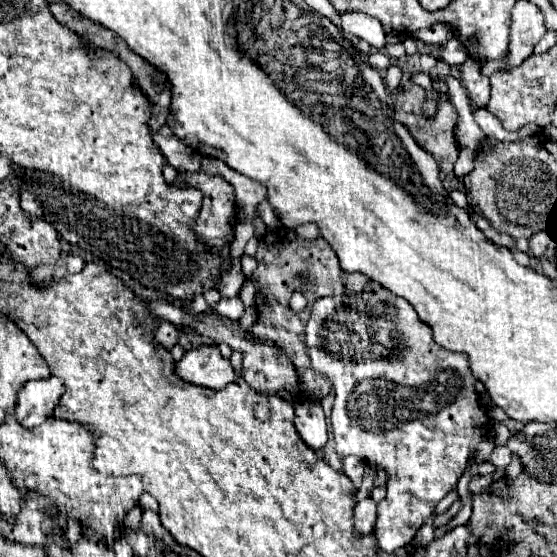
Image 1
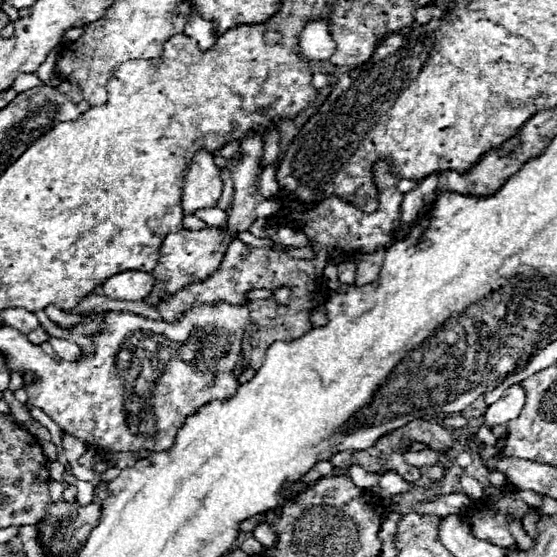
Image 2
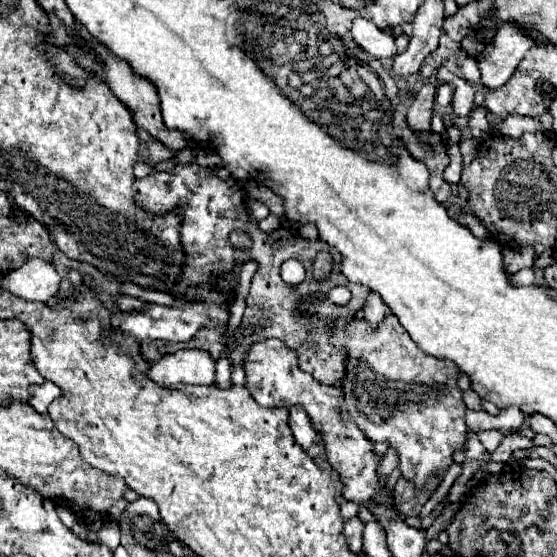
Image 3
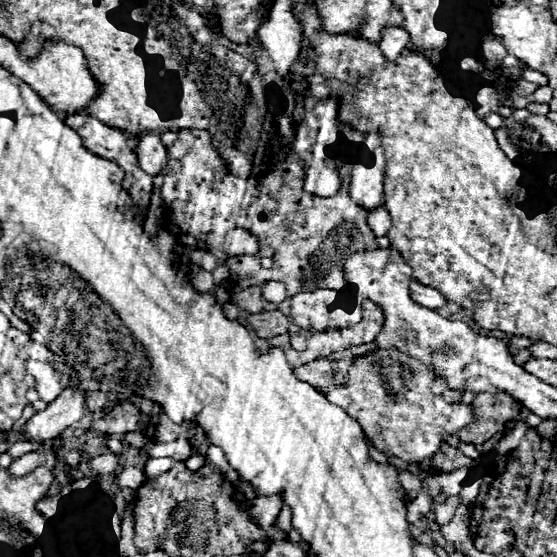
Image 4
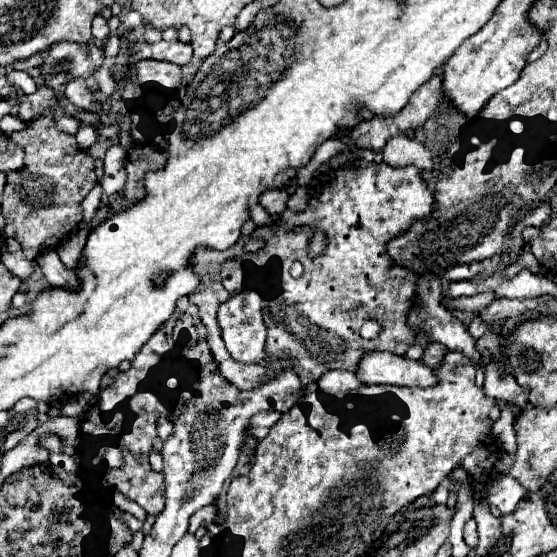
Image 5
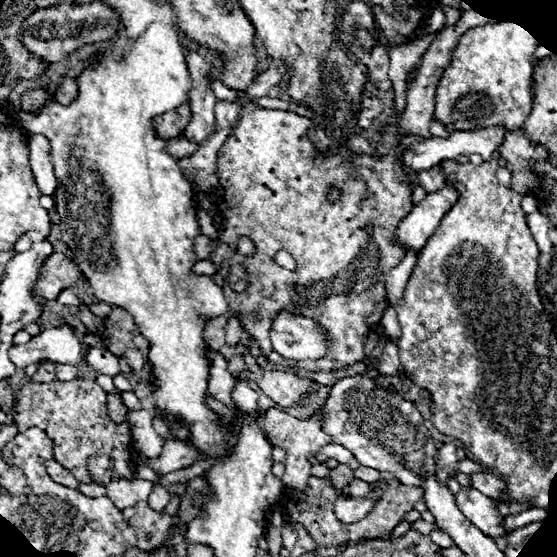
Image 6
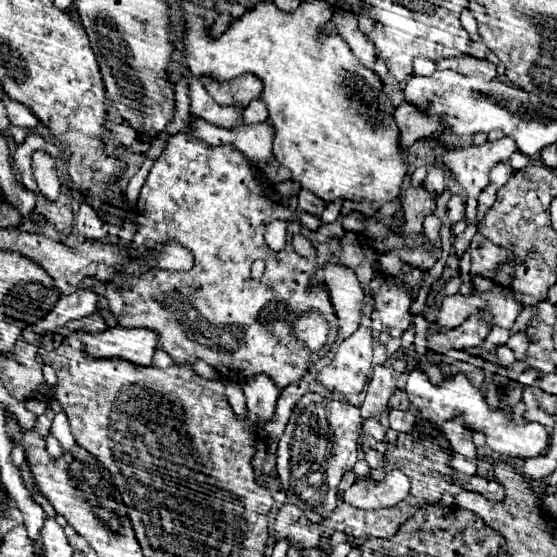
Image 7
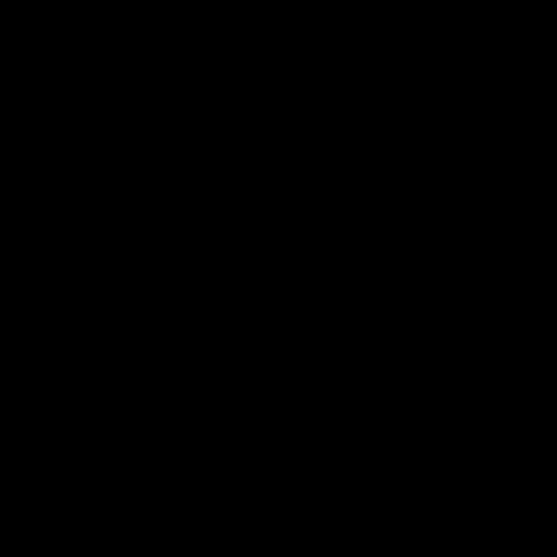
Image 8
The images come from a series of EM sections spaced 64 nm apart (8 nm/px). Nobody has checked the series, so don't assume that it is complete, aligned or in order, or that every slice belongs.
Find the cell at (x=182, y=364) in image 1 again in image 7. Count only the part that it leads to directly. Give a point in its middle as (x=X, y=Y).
(x=138, y=346)

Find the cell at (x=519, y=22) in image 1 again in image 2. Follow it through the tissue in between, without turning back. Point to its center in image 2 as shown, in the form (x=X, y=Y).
(x=479, y=556)

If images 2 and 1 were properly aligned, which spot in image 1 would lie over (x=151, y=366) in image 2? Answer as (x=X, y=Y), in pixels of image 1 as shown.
(x=384, y=390)

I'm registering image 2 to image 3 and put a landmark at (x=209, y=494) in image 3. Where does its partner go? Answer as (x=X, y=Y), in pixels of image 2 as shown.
(x=75, y=177)

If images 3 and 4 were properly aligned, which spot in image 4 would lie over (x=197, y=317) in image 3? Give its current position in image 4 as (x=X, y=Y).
(x=316, y=198)

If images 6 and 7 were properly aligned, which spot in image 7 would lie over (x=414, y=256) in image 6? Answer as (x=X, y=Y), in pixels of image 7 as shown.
(x=168, y=361)

